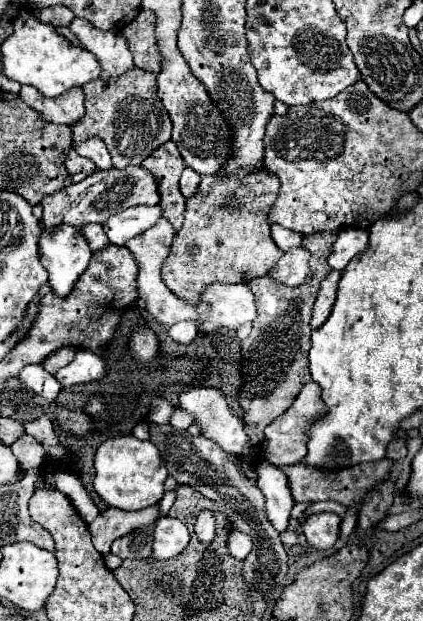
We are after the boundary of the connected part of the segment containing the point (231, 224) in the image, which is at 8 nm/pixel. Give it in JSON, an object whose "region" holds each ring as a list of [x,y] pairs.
{"region":[[[258,166],[244,178],[236,176],[202,176],[198,192],[188,198],[184,224],[176,232],[172,252],[162,266],[164,284],[178,296],[192,304],[198,302],[200,292],[212,282],[248,282],[264,276],[282,250],[270,236],[268,212],[278,196],[280,180]]]}

